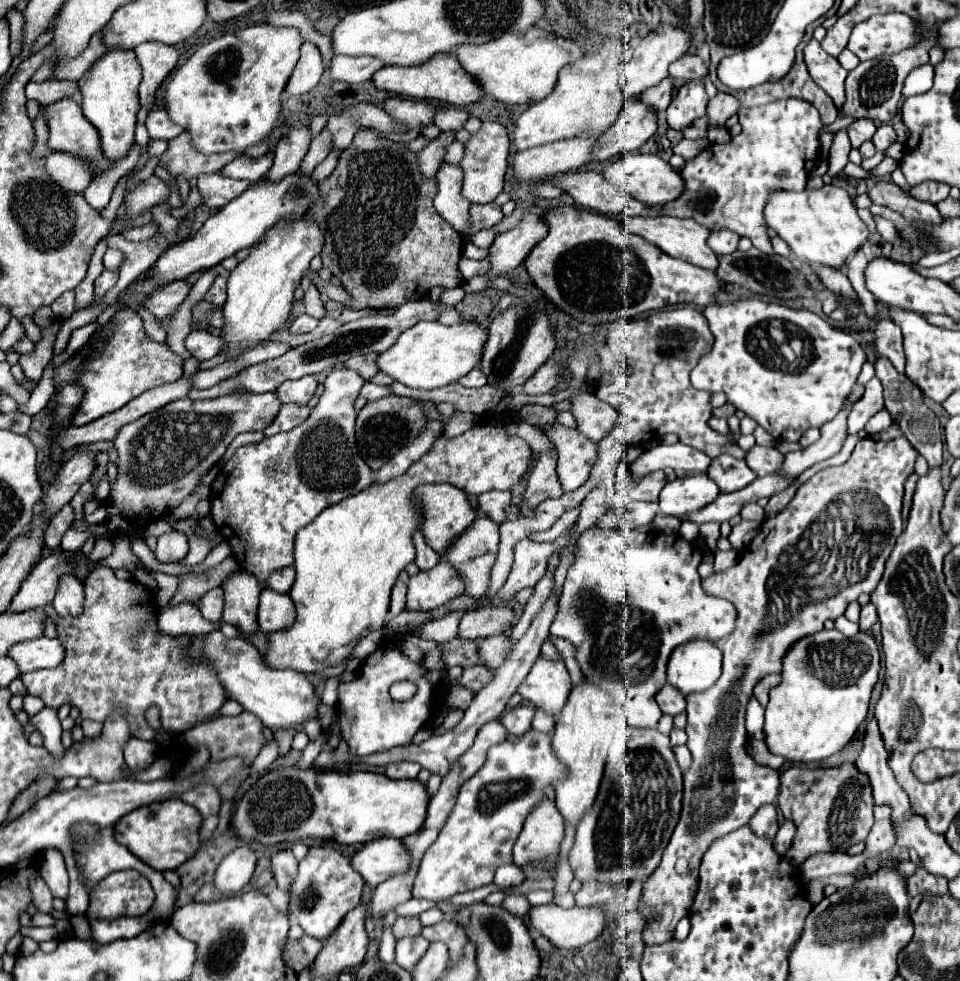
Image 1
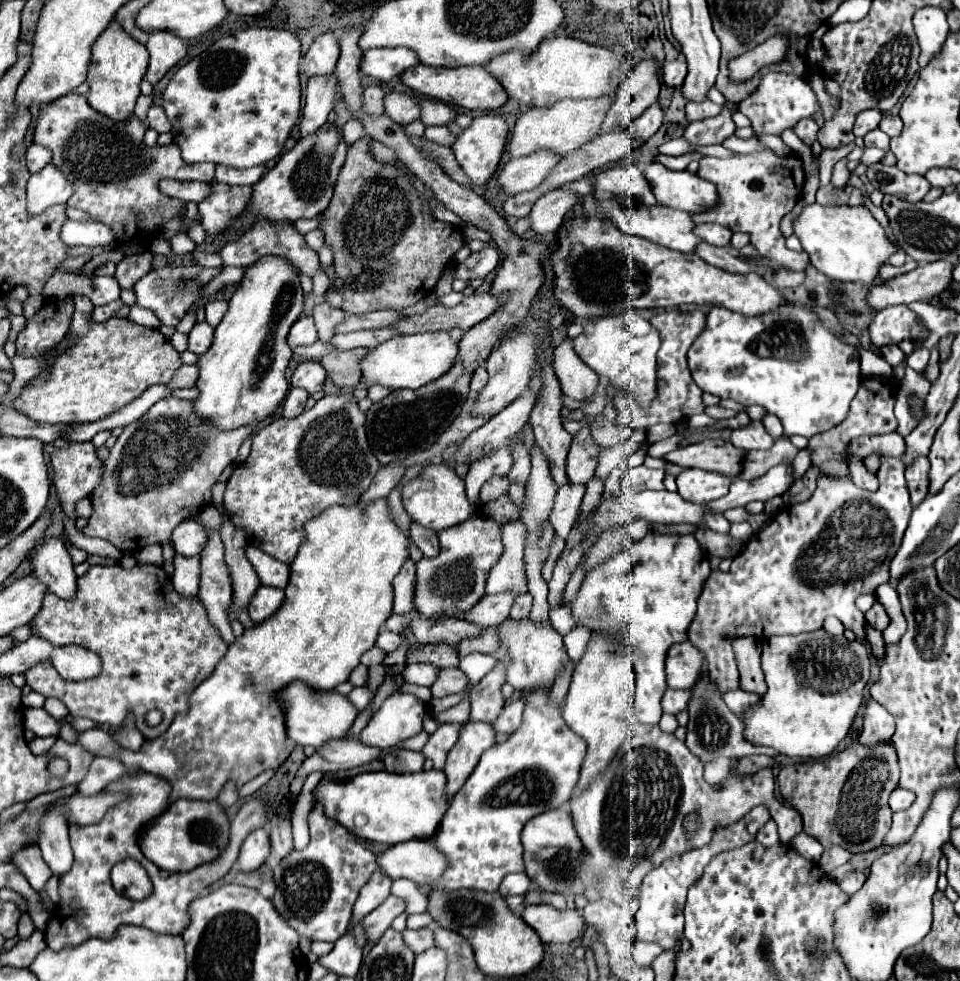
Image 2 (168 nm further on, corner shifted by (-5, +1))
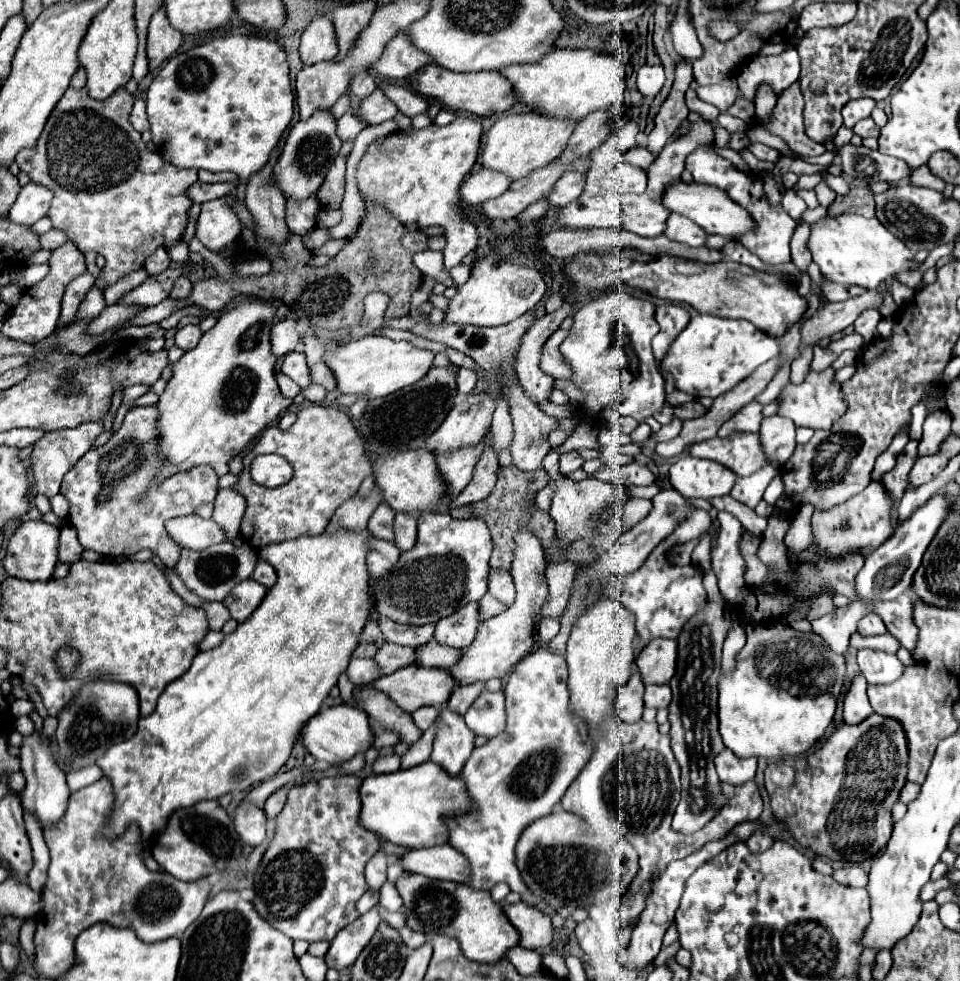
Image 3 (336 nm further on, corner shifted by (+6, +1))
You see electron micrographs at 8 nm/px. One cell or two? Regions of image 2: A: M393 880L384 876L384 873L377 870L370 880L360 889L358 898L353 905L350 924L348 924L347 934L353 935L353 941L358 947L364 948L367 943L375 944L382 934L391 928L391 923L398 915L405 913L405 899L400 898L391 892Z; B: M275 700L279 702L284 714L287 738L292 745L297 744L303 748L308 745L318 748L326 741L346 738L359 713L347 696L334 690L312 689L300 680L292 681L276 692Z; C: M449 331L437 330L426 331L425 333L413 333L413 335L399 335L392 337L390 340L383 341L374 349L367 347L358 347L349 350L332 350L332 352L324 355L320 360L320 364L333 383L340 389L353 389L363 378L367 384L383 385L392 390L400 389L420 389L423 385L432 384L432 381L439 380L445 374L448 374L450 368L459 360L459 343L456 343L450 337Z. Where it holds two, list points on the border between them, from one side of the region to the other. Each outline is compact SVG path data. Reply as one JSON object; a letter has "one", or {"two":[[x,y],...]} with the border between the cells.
{"A":{"two":[[391,892],[362,921],[368,942]]},"B":"one","C":{"two":[[369,349],[360,363],[363,377]]}}

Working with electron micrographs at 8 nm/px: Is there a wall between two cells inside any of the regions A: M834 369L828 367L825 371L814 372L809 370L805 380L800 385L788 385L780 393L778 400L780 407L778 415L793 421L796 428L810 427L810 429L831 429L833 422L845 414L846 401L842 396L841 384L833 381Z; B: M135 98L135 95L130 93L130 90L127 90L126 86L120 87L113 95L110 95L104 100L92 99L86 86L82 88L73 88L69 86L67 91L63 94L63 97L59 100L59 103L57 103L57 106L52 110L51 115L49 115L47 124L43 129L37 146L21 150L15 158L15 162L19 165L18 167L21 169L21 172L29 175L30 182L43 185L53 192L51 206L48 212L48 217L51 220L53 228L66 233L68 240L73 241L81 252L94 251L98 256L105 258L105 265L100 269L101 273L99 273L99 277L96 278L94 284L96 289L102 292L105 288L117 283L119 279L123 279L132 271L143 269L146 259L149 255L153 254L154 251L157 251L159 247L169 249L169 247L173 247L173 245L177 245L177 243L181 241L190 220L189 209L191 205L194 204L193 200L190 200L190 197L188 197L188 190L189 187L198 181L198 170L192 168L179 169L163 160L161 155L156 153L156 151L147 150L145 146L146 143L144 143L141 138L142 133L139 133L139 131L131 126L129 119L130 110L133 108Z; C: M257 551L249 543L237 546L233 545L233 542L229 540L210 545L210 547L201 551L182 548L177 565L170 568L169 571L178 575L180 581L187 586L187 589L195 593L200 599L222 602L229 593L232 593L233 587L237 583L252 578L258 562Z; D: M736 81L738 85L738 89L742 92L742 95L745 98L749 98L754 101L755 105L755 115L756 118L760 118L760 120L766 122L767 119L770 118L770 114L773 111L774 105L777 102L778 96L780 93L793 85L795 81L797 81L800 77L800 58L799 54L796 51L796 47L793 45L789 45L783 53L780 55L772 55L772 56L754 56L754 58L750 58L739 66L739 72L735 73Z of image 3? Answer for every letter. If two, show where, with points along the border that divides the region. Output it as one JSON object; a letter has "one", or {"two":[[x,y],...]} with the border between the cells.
{"A":"one","B":"one","C":"one","D":{"two":[[777,96],[767,83],[762,83],[756,89],[753,100]]}}

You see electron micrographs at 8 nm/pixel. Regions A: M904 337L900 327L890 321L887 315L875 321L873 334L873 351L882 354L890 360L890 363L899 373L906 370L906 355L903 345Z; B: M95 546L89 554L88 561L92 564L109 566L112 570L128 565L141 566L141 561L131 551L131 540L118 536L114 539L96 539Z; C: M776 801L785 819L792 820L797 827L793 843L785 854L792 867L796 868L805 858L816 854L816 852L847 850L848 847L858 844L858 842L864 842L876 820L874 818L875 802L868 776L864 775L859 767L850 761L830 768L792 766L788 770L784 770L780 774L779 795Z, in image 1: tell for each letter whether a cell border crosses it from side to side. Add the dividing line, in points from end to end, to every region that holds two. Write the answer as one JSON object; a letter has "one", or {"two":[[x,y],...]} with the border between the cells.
{"A":"one","B":{"two":[[113,539],[112,551],[96,563]]},"C":"one"}

